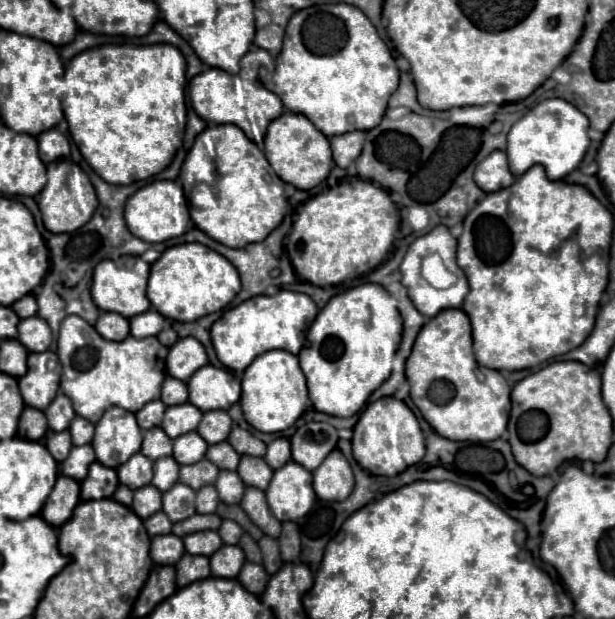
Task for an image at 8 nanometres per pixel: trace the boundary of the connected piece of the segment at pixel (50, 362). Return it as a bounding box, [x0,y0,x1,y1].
[19,352,61,410]

